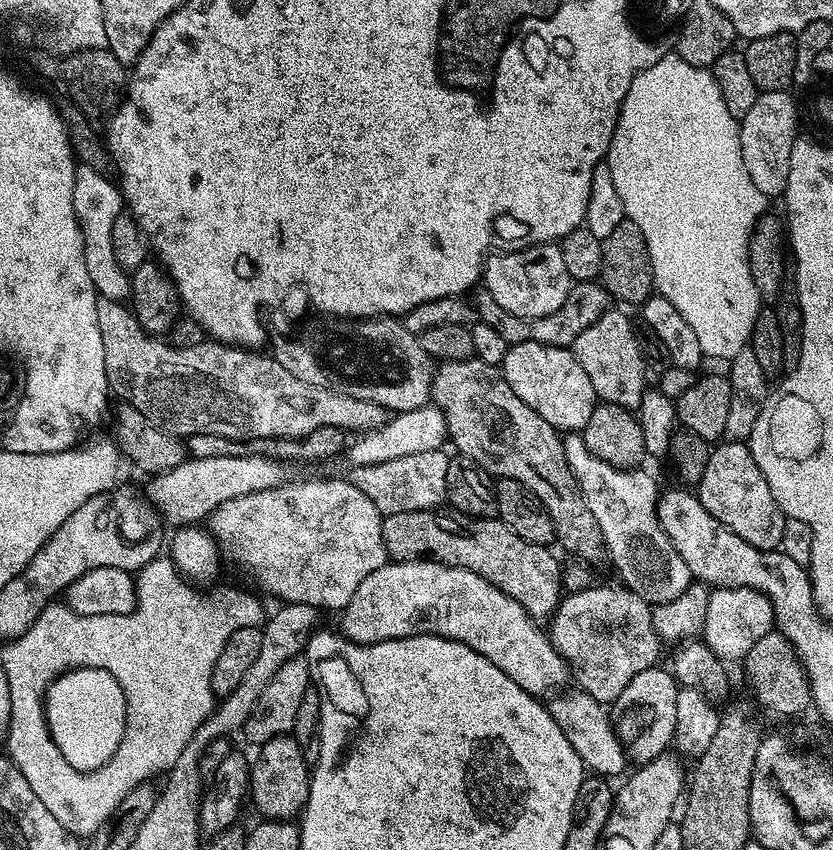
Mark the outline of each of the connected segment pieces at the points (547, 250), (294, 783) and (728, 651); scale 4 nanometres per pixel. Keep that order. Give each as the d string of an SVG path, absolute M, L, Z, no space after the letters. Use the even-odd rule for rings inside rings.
M559 243L533 244L517 252L492 254L485 259L482 284L488 287L491 303L501 312L509 312L518 318L533 320L546 314L554 314L570 294L574 281L566 270Z
M291 734L275 736L259 745L260 752L250 764L248 786L250 789L250 804L261 812L265 821L279 820L291 821L301 815L302 809L308 800L310 790L310 762L302 754L298 742ZM293 816L293 817L292 817Z
M712 588L709 591L702 639L721 662L743 661L754 642L773 628L772 607L762 593L753 588Z

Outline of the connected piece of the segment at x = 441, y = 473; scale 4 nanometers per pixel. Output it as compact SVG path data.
M428 450L425 453L407 454L392 461L374 465L353 467L350 479L382 514L399 512L431 512L441 507L446 500L446 466L450 459L444 450Z

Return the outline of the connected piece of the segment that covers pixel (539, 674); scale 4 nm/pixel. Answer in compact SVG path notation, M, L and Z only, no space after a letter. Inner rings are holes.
M419 558L385 562L358 585L339 616L340 635L355 644L405 640L408 636L441 636L462 642L537 698L563 689L570 680L568 664L553 646L549 633L543 632L514 598L502 594L486 578L453 564Z

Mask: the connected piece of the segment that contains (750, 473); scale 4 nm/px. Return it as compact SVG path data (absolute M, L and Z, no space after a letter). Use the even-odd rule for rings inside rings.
M728 440L717 443L711 449L705 473L698 485L698 499L700 505L722 527L738 534L742 542L750 542L750 546L763 552L781 547L780 539L784 536L786 517L774 502L774 494L770 494L764 475L758 470L747 443Z

